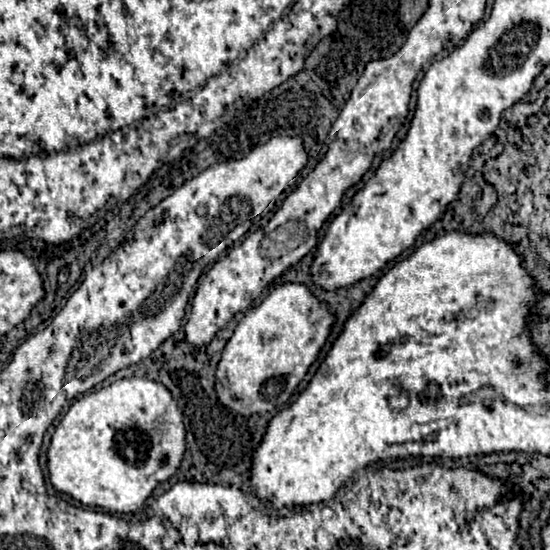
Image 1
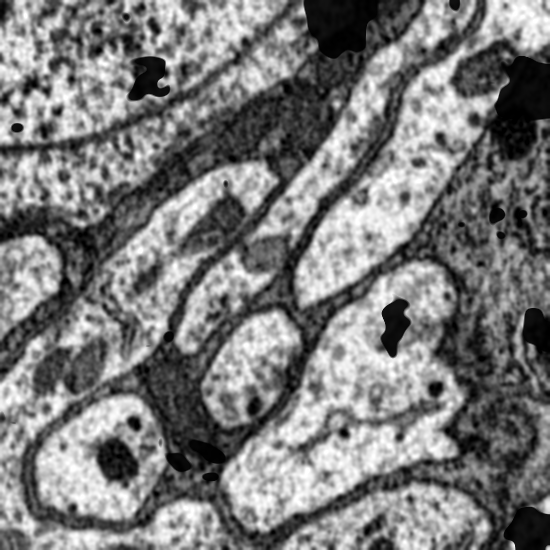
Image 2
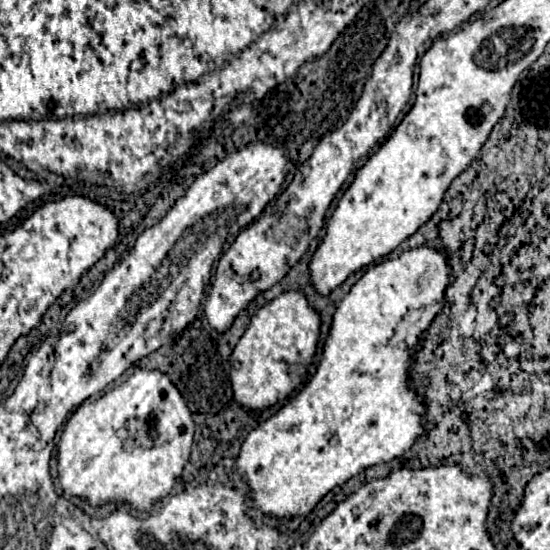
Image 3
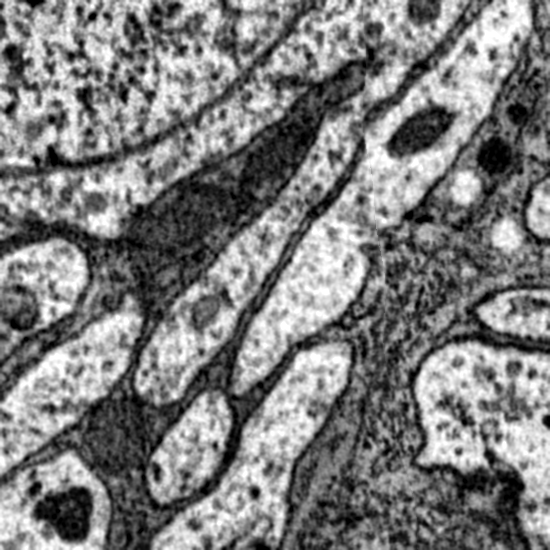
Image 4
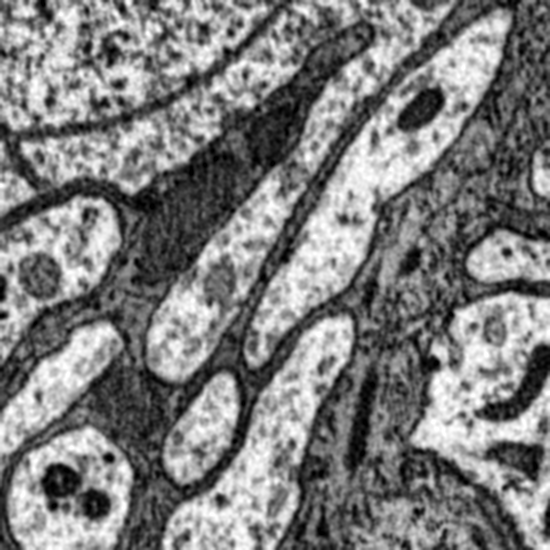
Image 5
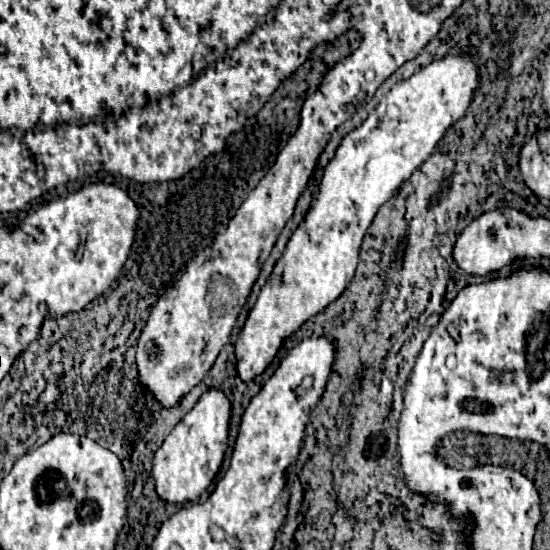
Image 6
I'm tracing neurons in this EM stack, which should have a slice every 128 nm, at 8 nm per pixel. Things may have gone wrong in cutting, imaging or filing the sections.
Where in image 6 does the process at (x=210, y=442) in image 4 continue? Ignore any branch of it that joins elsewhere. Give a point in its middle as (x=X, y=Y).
(x=192, y=455)

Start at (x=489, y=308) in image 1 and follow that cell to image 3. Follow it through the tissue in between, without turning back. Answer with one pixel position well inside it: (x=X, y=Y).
(x=359, y=410)

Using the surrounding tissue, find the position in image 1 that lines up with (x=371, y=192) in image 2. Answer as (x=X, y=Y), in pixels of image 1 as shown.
(x=377, y=185)

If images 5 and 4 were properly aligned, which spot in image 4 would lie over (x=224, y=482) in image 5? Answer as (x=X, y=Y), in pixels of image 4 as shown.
(x=196, y=521)

